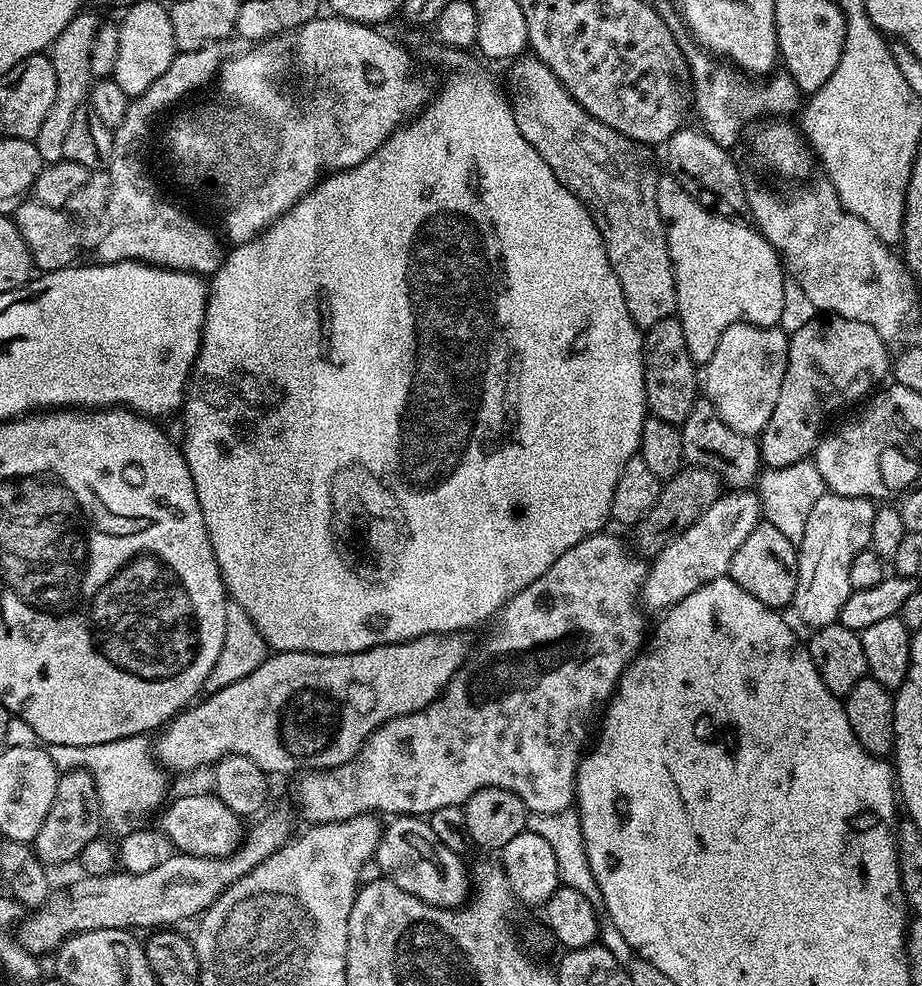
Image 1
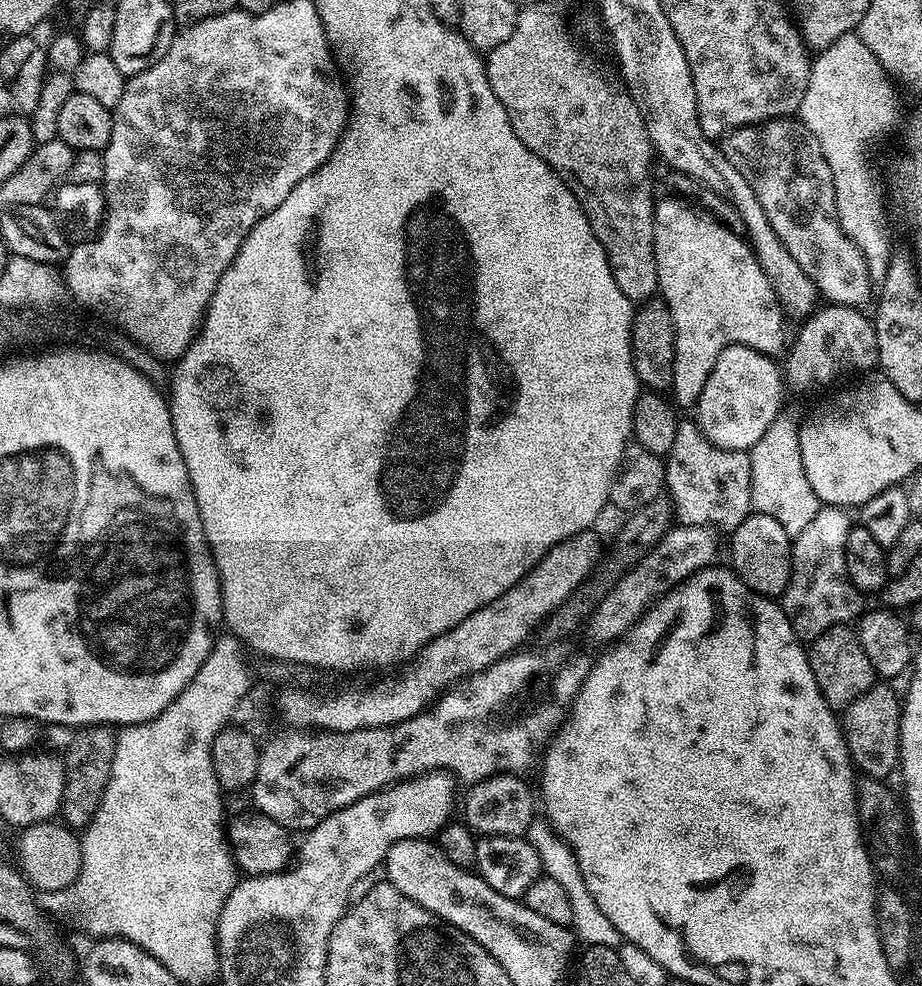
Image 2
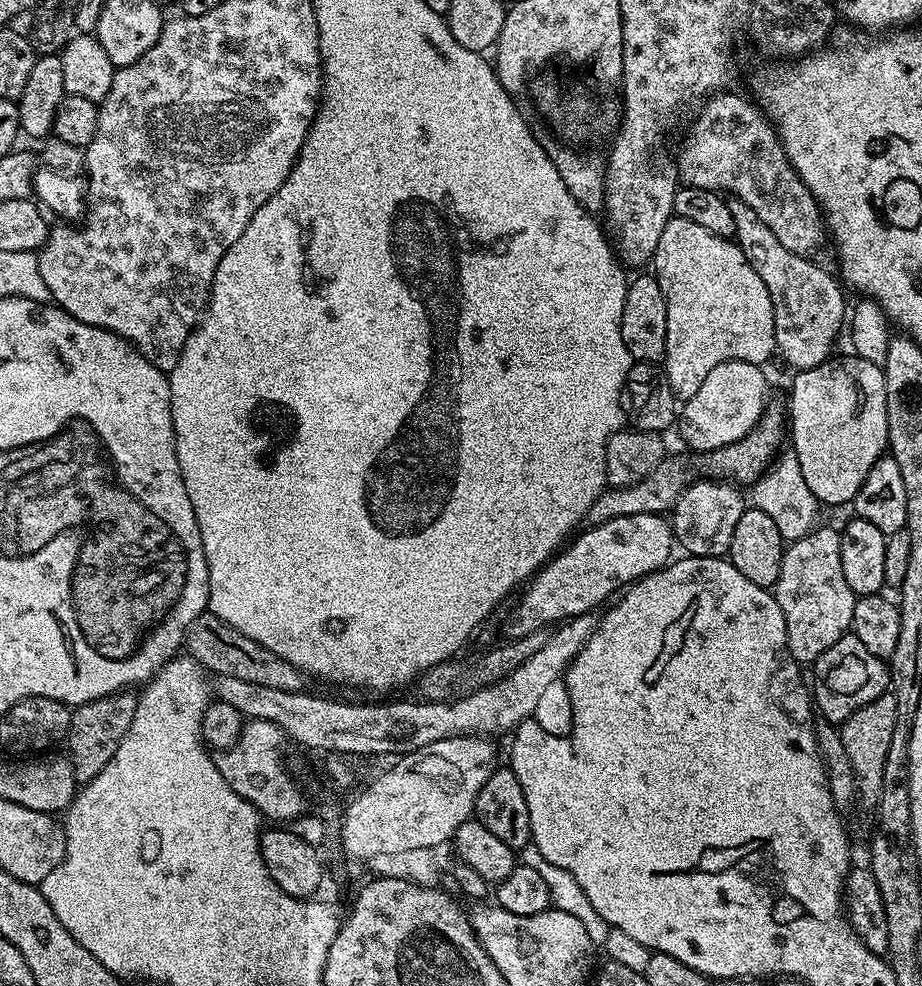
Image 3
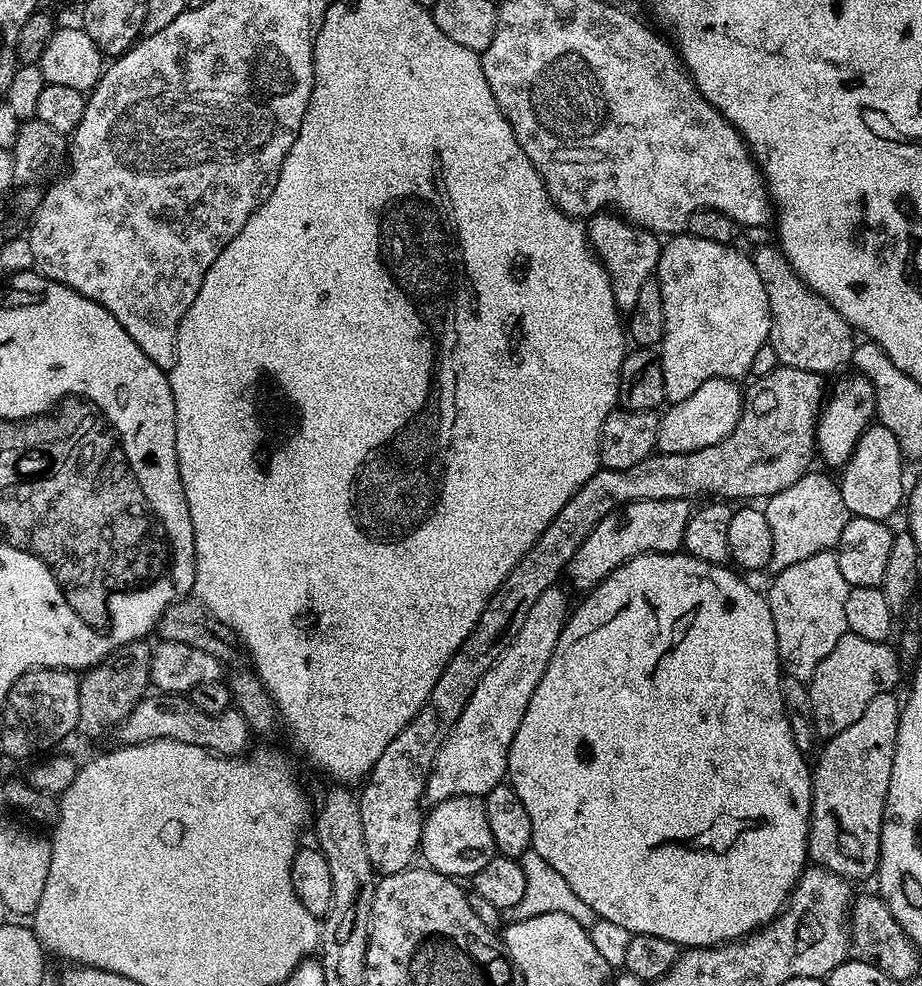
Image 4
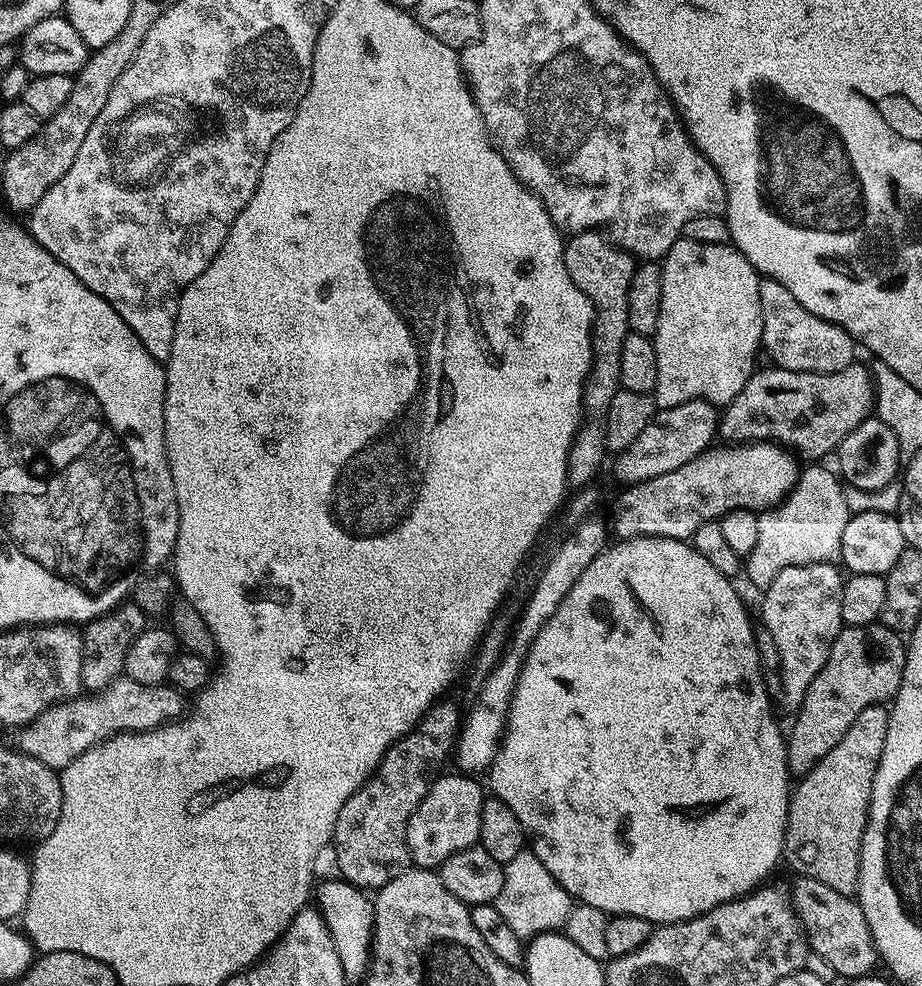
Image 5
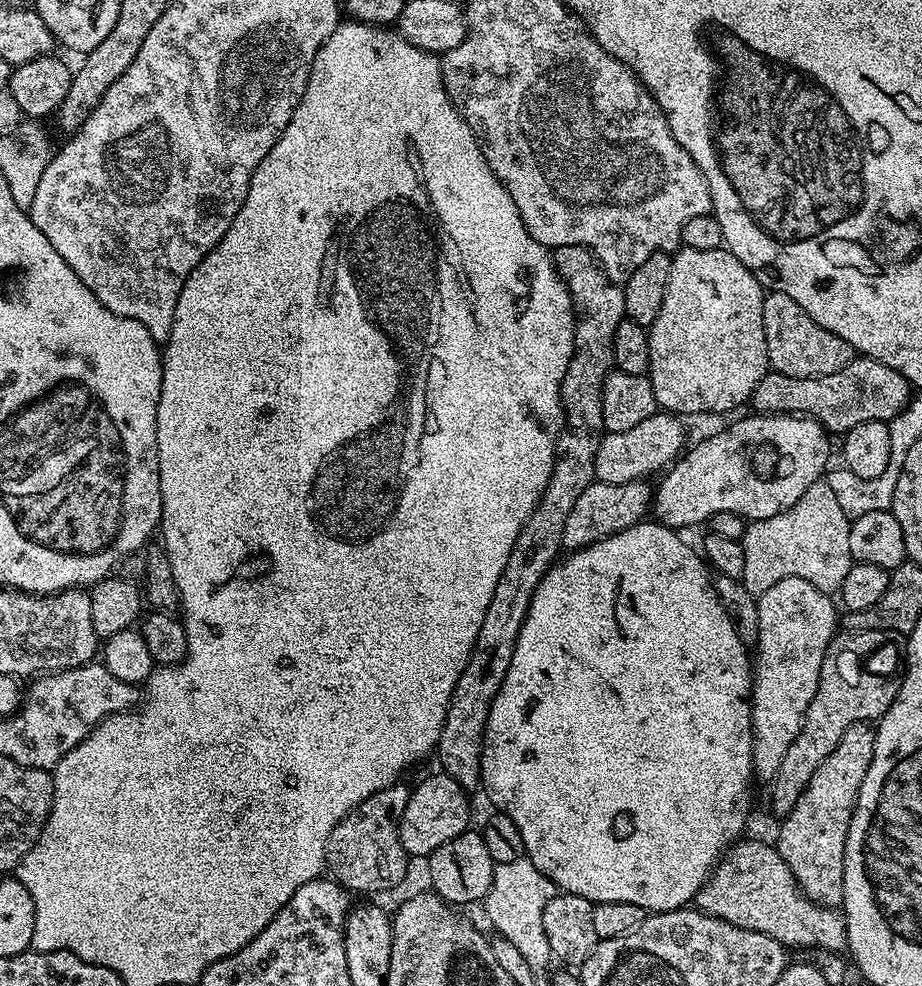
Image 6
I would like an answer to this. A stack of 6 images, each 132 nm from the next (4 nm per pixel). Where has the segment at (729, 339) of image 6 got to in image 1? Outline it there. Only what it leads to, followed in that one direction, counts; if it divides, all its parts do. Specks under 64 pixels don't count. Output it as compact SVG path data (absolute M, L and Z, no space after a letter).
M667 174L661 175L658 182L658 214L664 223L666 246L668 247L670 262L674 270L674 282L676 283L676 311L674 315L682 326L682 334L686 334L686 350L697 366L703 366L710 362L710 358L714 354L714 346L718 346L718 338L722 338L722 334L730 326L735 324L753 324L759 328L775 328L781 323L780 319L784 316L784 276L786 280L786 268L780 259L779 252L772 247L772 243L766 237L760 235L755 227L749 226L747 228L744 222L741 222L739 219L731 216L719 216L712 209L704 208L695 196L690 195L686 190L682 190L682 186L676 179Z

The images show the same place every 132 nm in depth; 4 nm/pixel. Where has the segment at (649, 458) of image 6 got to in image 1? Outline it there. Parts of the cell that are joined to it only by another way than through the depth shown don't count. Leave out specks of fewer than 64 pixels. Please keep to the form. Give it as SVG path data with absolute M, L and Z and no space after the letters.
M753 324L730 326L718 338L710 362L703 365L703 395L718 410L718 418L730 430L738 430L738 434L759 437L780 407L778 390L782 390L782 378L786 374L789 337L782 329L780 326L759 328Z

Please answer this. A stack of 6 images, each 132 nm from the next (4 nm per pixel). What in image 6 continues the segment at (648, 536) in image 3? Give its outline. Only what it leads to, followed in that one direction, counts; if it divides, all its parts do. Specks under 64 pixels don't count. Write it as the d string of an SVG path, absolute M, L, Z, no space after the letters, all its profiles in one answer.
M799 414L751 415L706 437L692 449L689 447L659 477L660 485L655 485L654 499L650 505L654 516L656 512L655 519L659 523L673 530L685 530L684 528L692 528L695 524L703 525L714 514L723 512L738 514L748 522L774 518L774 514L782 514L787 508L794 506L794 502L798 502L798 498L802 498L802 494L806 494L806 490L810 490L810 486L825 475L829 467L830 436L820 423L811 416Z

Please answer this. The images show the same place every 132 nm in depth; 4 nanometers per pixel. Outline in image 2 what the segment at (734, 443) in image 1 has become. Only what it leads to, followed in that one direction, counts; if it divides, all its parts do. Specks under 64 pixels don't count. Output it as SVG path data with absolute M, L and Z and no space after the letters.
M681 419L676 425L674 446L670 446L664 460L664 482L675 519L680 524L715 526L731 534L753 513L749 453L714 446L702 434L695 419Z

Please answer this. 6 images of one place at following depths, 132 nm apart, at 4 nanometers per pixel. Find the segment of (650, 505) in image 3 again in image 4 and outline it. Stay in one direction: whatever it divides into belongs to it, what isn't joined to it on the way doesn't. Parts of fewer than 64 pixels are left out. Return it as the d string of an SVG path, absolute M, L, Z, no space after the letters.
M776 366L773 372L758 377L749 388L746 388L738 422L734 430L730 430L730 434L722 438L722 442L714 442L714 446L706 446L702 450L694 450L686 454L666 454L657 451L642 462L638 462L638 466L630 466L626 470L601 467L600 471L594 474L594 478L590 478L590 482L583 484L570 498L570 502L566 502L566 506L558 510L554 522L550 522L550 526L542 530L538 542L534 542L534 546L526 550L522 562L518 562L518 566L514 566L514 570L506 574L502 586L498 586L490 602L486 602L486 610L482 610L482 618L478 618L466 642L458 646L454 658L446 662L446 670L442 670L442 678L434 682L434 690L430 690L430 698L426 698L422 710L418 710L413 720L392 739L390 746L382 750L382 758L376 760L376 765L366 777L369 784L358 792L366 854L370 858L373 869L381 877L401 872L403 868L409 867L415 861L412 859L417 859L422 823L420 800L422 804L425 799L424 786L434 766L434 758L438 758L438 750L442 750L442 742L446 742L462 710L466 710L466 702L470 702L470 694L474 694L474 686L482 682L482 674L486 674L486 670L494 666L502 650L506 650L506 646L514 642L514 634L522 630L522 622L526 622L526 617L534 607L534 602L538 602L542 590L553 587L559 581L556 579L565 575L568 563L574 558L582 542L590 538L590 530L594 530L594 526L598 526L598 522L602 522L606 514L623 509L626 504L643 500L688 500L693 498L692 496L712 498L715 497L712 495L717 492L720 495L717 497L728 502L760 502L786 490L786 486L794 486L794 482L798 482L798 478L802 478L805 472L809 471L811 464L808 463L811 462L812 456L814 460L816 419L820 417L820 410L824 407L826 399L824 380L825 377L818 372Z

